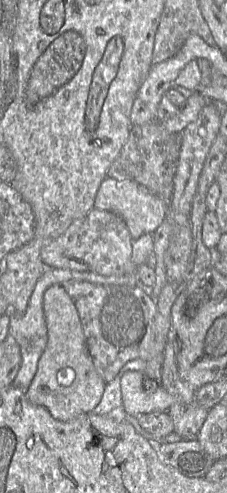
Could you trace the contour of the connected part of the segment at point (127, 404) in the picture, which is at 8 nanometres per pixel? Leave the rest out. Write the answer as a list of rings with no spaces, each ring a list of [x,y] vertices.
[[[128,371],[121,378],[121,397],[122,397],[122,409],[126,414],[139,417],[140,415],[148,414],[154,411],[167,411],[169,407],[175,403],[180,403],[173,395],[171,395],[160,384],[153,392],[147,392],[144,389],[145,375],[142,371]]]

